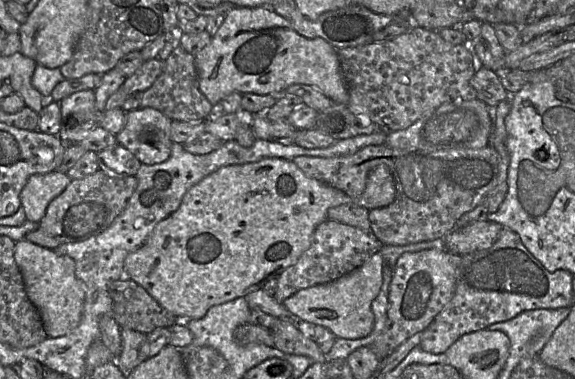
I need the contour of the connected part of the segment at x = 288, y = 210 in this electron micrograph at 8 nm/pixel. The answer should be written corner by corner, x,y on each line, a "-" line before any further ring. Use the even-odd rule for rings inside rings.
264,158
260,161
239,165
228,165
219,168
193,185
184,194
179,208
165,219
161,220
149,235
147,240
139,248
129,253
124,260
125,276
144,288
159,305
172,314
177,320
200,319
215,305
232,301
239,297
245,297
251,292
259,290
269,280
278,276
289,266
293,265
299,257
309,248
316,227
327,220
327,212
330,208
342,204
354,202
367,210
386,207
391,204
396,196
394,178
388,166
380,164
370,170
367,176
366,187
363,193
352,199
343,191
336,189
324,182
306,176
292,160
281,158

